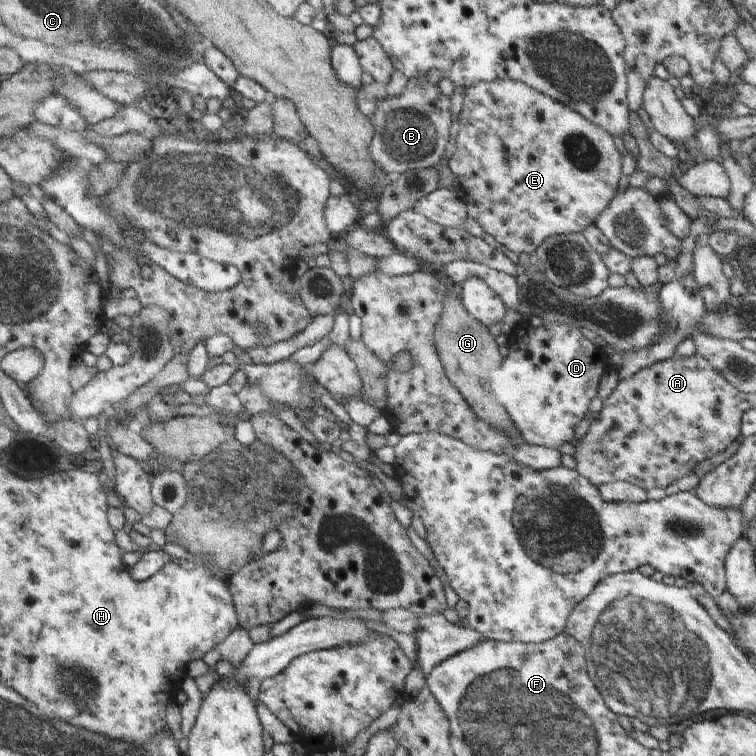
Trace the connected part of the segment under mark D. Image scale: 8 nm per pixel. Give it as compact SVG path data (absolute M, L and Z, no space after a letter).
M523 318L509 334L510 354L501 367L490 373L491 390L508 411L517 429L529 445L538 445L557 449L559 444L573 438L573 428L579 424L587 412L587 404L595 396L593 388L607 368L607 358L602 348L593 348L591 342L585 342L579 336L579 329L556 323L544 324L535 328L527 318Z

